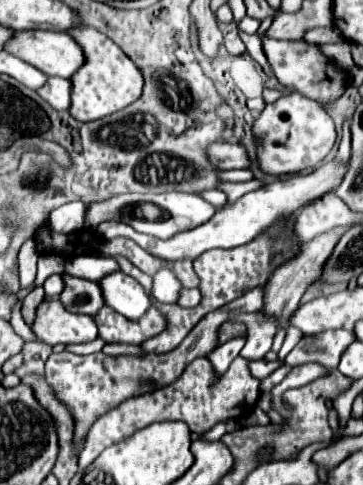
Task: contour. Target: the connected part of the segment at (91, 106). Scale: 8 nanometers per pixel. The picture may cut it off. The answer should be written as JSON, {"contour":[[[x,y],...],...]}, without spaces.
{"contour":[[[82,25],[68,31],[82,47],[86,55],[86,63],[80,71],[72,77],[72,105],[70,115],[78,121],[96,121],[106,115],[112,115],[116,111],[126,109],[130,103],[140,99],[142,87],[144,87],[144,75],[138,69],[136,63],[130,61],[128,55],[124,55],[122,49],[118,49],[112,39],[98,33],[94,27]]]}

